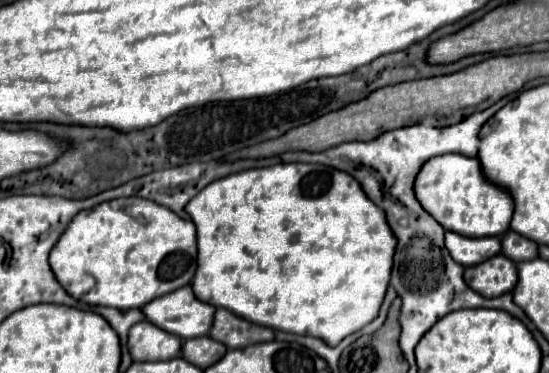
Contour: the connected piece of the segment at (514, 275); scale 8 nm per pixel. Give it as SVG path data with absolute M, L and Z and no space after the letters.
M498 254L482 264L466 268L464 280L474 292L486 298L496 298L514 290L518 282L518 270L512 260L506 260L506 256Z

